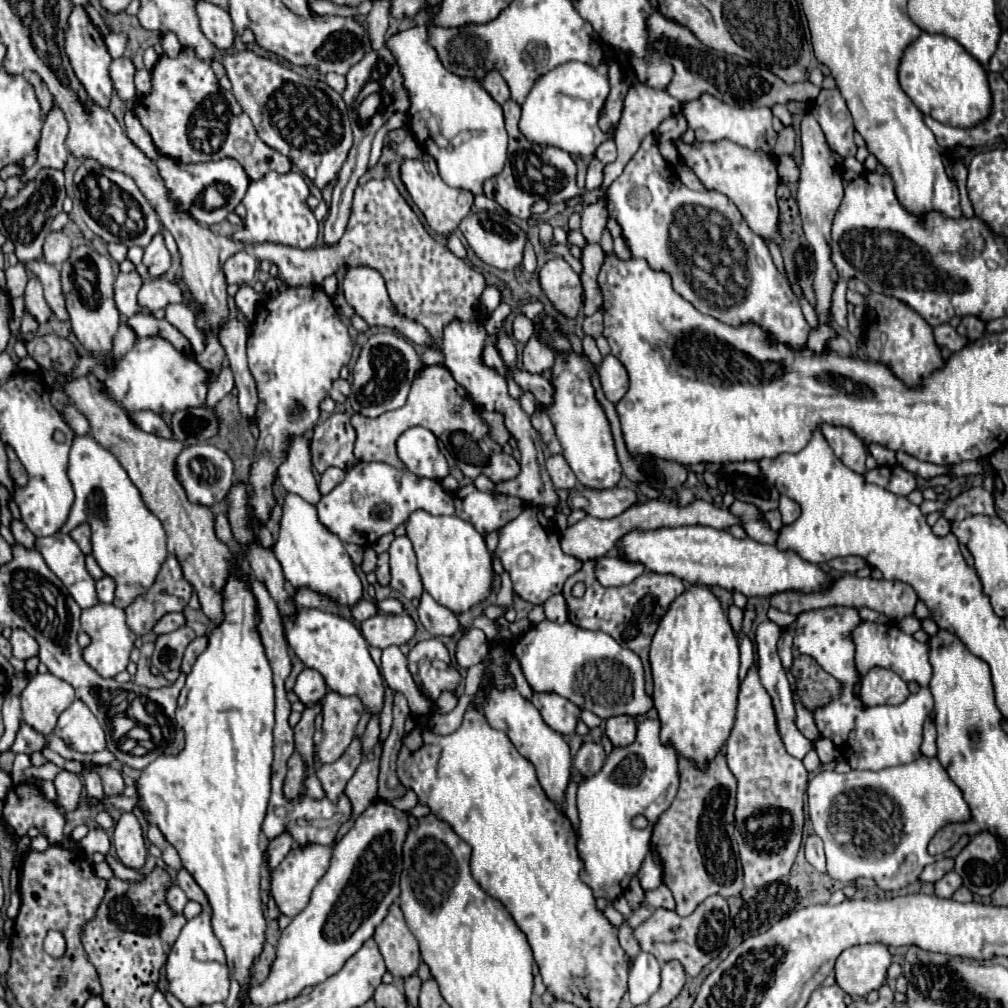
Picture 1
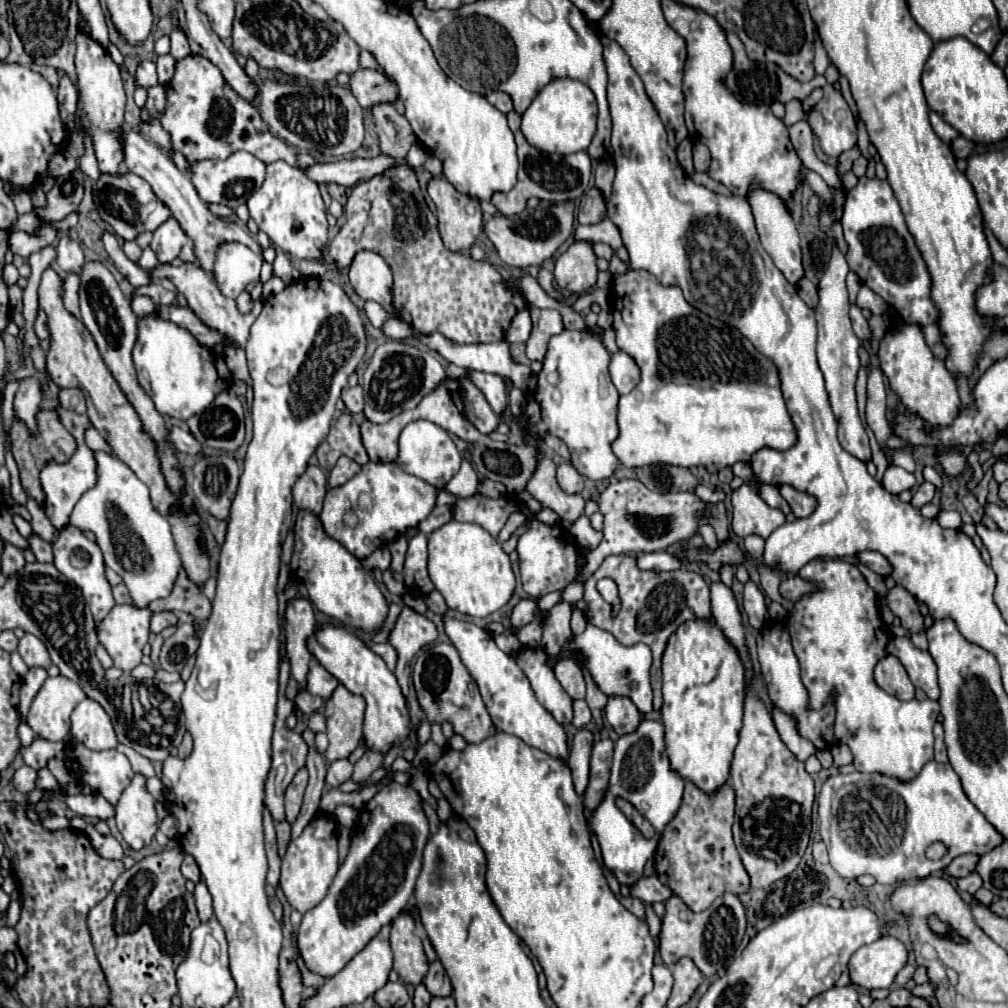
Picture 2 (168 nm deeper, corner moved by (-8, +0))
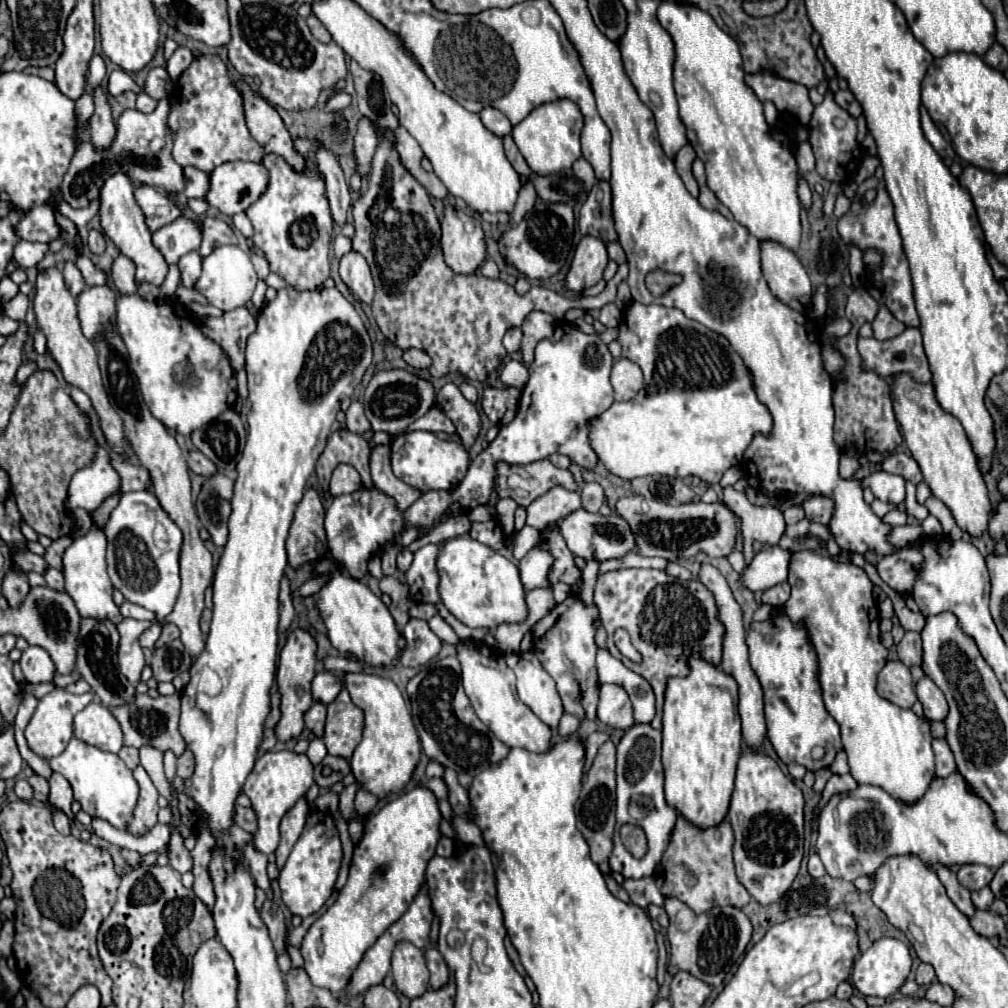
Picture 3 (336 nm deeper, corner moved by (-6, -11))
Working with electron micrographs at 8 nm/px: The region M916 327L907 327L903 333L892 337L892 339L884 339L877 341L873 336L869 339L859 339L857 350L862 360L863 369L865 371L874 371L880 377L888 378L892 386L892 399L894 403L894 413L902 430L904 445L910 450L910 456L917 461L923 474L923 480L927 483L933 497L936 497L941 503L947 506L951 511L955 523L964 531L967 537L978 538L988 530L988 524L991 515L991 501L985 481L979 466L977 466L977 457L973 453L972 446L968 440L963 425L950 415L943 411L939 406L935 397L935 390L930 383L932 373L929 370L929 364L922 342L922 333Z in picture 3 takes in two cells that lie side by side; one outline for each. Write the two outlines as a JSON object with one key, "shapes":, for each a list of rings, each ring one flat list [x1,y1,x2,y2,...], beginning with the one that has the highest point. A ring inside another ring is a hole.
{"shapes":[[[907,327,903,333,892,337,892,339,884,339,877,341,873,336,869,339,859,339,857,350,862,360,863,369,865,371,874,371,880,377,893,380,900,373,907,373,913,381,917,383,927,384,931,382,932,373,929,370,929,364,922,342,922,333,916,327]],[[900,373,893,378,891,386,894,413,902,430,904,445,921,468,932,496,947,506,967,537,981,537,988,530,992,506,963,425,939,406,931,383,917,383,907,373]]]}

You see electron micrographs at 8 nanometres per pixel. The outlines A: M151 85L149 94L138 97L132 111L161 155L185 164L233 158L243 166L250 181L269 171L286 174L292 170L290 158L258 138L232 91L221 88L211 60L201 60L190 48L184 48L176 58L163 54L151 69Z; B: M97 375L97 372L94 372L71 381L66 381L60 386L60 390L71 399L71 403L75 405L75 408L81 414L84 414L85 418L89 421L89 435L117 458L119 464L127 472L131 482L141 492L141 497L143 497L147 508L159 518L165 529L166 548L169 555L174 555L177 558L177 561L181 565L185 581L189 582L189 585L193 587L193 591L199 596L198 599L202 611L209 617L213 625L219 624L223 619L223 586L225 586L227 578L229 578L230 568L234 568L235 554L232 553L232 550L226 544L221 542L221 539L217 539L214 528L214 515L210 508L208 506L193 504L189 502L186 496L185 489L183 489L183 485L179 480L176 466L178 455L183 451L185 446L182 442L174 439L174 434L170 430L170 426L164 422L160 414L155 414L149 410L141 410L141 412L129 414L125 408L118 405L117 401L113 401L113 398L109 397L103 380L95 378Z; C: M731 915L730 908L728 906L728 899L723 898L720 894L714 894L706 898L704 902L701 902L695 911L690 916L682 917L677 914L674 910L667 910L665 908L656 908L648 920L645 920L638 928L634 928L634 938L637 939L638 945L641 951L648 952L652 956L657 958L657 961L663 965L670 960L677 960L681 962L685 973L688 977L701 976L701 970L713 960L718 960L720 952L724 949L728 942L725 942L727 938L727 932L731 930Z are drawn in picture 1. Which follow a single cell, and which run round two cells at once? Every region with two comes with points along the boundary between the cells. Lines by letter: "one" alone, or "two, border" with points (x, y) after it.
A: one
B: two, border (130, 414), (130, 419), (143, 430), (173, 439)
C: one

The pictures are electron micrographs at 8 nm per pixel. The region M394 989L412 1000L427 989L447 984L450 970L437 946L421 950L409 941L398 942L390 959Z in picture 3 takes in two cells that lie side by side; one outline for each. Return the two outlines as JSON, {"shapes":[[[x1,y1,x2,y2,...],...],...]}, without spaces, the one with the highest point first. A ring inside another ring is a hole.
{"shapes":[[[409,941,398,942,390,959,394,989,412,1000,430,988,430,973,424,950]],[[430,946,424,949,425,961,430,973,430,988,439,989,447,984,450,978,450,970,443,954,438,951,437,946]]]}

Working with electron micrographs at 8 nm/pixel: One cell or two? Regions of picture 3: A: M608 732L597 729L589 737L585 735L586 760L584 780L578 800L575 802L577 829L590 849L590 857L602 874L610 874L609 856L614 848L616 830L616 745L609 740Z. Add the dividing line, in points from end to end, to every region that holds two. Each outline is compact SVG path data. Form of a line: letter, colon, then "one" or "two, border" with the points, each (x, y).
A: two, border (608, 740), (597, 750), (592, 763), (585, 773)

